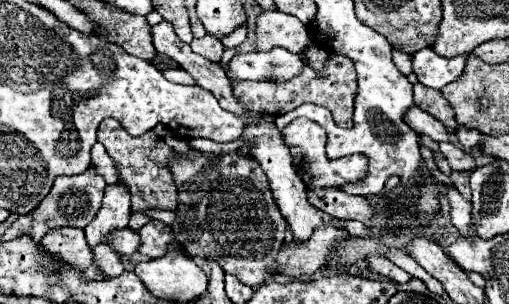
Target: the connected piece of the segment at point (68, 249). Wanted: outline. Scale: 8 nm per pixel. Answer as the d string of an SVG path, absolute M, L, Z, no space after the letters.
M52 229L52 233L48 233L40 245L58 261L76 265L86 279L100 279L100 269L96 269L92 261L92 253L82 229Z

